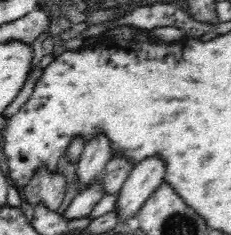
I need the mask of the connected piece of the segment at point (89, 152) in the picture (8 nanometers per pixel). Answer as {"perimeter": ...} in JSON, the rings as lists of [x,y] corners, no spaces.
{"perimeter":[[[107,133],[93,135],[81,153],[77,165],[77,181],[82,188],[87,187],[95,178],[99,178],[107,162],[112,158],[114,147]]]}

